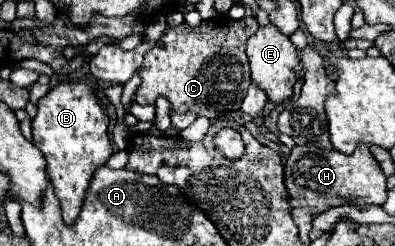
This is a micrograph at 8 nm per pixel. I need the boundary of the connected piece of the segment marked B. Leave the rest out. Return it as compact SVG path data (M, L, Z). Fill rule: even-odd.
M57 83L57 87L53 87L37 105L37 115L31 121L33 143L41 149L47 161L47 175L61 201L67 225L73 225L77 219L95 169L105 165L113 153L107 137L107 125L109 117L87 83Z

